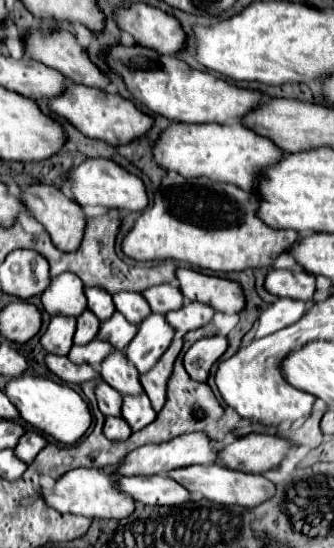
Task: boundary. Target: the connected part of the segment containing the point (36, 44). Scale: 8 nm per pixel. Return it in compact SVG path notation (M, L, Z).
M31 31L25 39L25 49L27 53L45 63L45 65L51 65L53 69L57 67L67 79L71 79L73 83L79 83L79 85L87 85L87 87L97 87L97 89L107 89L109 87L109 77L89 59L87 55L87 49L81 47L75 39L75 35L71 35L69 31L51 31L51 33L43 33L43 31Z

